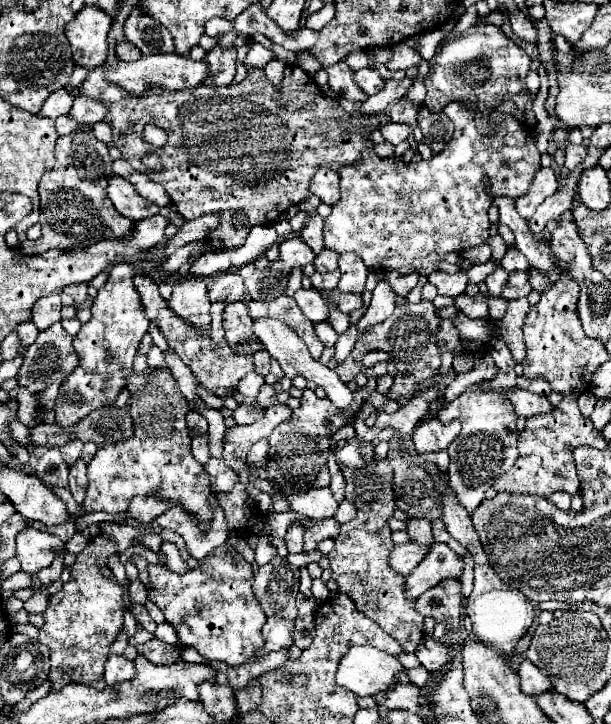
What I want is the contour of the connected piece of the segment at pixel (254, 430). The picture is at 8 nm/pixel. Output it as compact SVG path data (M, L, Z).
M278 404L278 406L268 408L268 412L264 412L262 420L248 424L248 426L234 426L234 428L226 430L224 440L222 440L222 444L224 444L222 460L238 474L242 484L248 484L248 480L250 480L250 470L248 470L248 464L246 464L248 450L260 438L268 438L270 432L280 422L288 420L288 414L292 414L292 410L284 404Z

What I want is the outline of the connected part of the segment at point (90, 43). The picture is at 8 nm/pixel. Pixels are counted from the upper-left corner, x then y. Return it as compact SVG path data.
M84 6L74 20L70 20L64 30L68 42L72 46L74 62L84 66L86 70L94 70L102 66L102 56L108 52L108 32L112 26L112 18L100 8Z

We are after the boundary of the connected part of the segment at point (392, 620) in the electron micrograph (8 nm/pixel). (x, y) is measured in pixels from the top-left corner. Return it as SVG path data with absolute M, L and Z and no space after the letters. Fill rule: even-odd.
M340 440L336 446L336 464L346 478L344 496L356 506L356 516L344 524L334 538L334 550L328 554L332 578L338 590L350 596L360 612L372 618L384 632L396 638L404 652L412 654L422 642L424 616L414 610L414 602L404 596L402 576L388 568L388 552L392 552L392 530L388 528L388 518L396 510L392 492L392 468L388 460L374 458L374 444L354 440Z

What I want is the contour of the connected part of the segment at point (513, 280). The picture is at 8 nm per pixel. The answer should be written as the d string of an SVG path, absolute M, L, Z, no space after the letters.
M514 272L512 276L508 276L508 284L502 292L504 300L518 300L518 298L526 298L532 292L532 286L528 282L528 274L526 272Z

